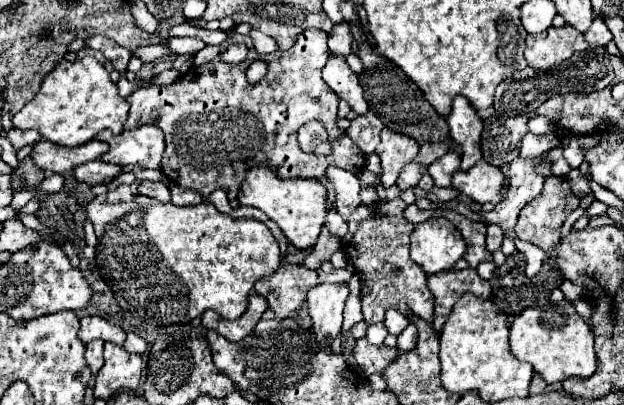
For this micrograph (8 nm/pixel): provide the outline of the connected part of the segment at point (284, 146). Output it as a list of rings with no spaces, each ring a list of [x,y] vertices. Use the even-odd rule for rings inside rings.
[[[308,29],[300,35],[296,45],[290,47],[288,51],[274,51],[270,55],[260,55],[254,51],[252,39],[248,35],[234,33],[232,39],[226,39],[220,45],[220,49],[226,51],[226,47],[230,43],[244,43],[244,45],[248,45],[248,56],[244,61],[230,65],[230,63],[224,63],[220,57],[216,57],[200,67],[196,67],[196,65],[190,67],[190,71],[186,75],[178,77],[172,85],[166,85],[166,87],[152,85],[152,87],[136,89],[126,99],[130,103],[130,115],[128,115],[124,127],[136,129],[136,127],[148,125],[148,123],[158,125],[164,131],[164,139],[166,139],[162,173],[180,187],[200,191],[204,201],[210,197],[212,191],[222,187],[228,193],[232,209],[240,207],[236,193],[238,193],[240,183],[244,181],[246,171],[260,163],[268,163],[270,169],[274,169],[282,179],[294,179],[294,177],[322,179],[322,177],[326,177],[326,167],[330,167],[330,165],[348,169],[354,175],[358,175],[366,165],[366,155],[352,143],[352,139],[344,131],[340,131],[336,127],[336,107],[338,107],[340,99],[322,79],[322,69],[330,57],[326,41],[328,41],[328,33],[324,33],[320,29]],[[260,59],[266,61],[268,71],[262,81],[252,85],[246,79],[246,69],[252,61]],[[310,119],[318,119],[326,125],[328,139],[332,143],[332,155],[328,155],[328,157],[308,155],[298,147],[296,133]]]

